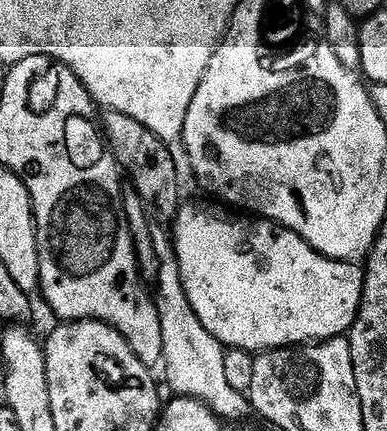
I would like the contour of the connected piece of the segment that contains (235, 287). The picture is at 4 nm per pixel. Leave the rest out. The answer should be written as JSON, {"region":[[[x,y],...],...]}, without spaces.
{"region":[[[186,202],[171,224],[173,244],[177,250],[179,269],[183,277],[183,289],[187,289],[187,301],[191,301],[191,309],[195,309],[199,321],[203,321],[203,329],[207,329],[207,333],[214,335],[226,348],[260,353],[274,351],[277,347],[299,347],[306,343],[319,343],[322,339],[339,339],[353,328],[365,292],[365,272],[357,263],[340,263],[338,259],[320,255],[311,245],[307,245],[307,241],[303,241],[286,227],[274,226],[268,221],[254,221],[249,217],[245,217],[245,220],[236,219],[235,216],[228,215],[233,213],[224,206],[213,206],[217,207],[208,207],[205,203]]]}

